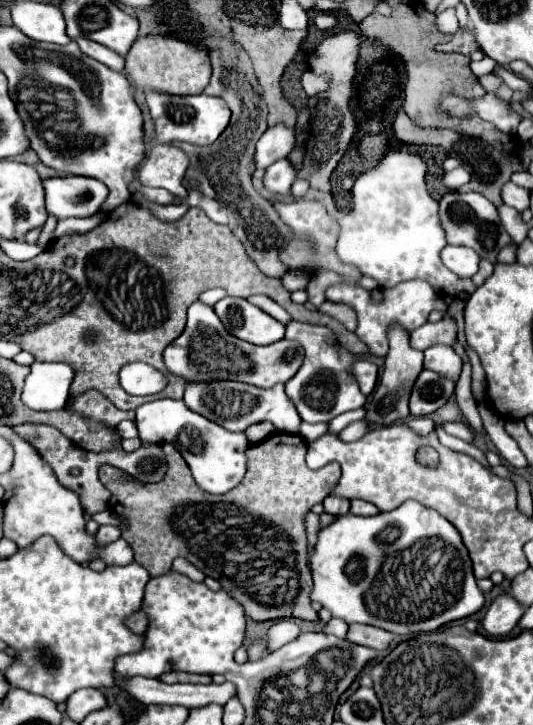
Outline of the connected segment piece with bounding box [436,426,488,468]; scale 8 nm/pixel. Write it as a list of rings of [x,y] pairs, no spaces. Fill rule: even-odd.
[[[436,426],[436,434],[438,434],[438,438],[440,438],[440,444],[444,444],[446,448],[456,450],[456,452],[462,452],[462,454],[468,454],[468,456],[476,458],[478,462],[482,462],[482,464],[488,468],[488,460],[486,460],[484,452],[482,452],[480,448],[476,448],[474,444],[468,444],[468,442],[460,440],[460,438],[454,438],[454,436],[446,434],[446,432],[444,432],[440,426]]]

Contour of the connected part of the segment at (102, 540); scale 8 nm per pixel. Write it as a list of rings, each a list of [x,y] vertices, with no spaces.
[[[100,526],[100,530],[96,532],[96,540],[98,540],[100,546],[104,546],[104,544],[108,544],[108,542],[118,540],[120,534],[122,534],[122,532],[120,532],[120,528],[116,528],[116,526]]]

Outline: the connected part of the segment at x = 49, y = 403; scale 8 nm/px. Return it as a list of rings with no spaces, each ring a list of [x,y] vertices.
[[[34,362],[24,384],[22,402],[32,410],[58,410],[66,406],[70,398],[72,380],[74,370],[66,362]]]

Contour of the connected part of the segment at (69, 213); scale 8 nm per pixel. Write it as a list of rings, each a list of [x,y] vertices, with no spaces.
[[[84,176],[44,180],[46,210],[56,218],[92,216],[102,206],[102,182]]]

